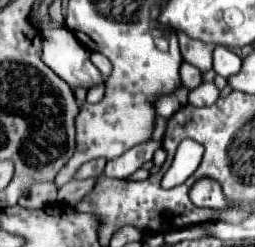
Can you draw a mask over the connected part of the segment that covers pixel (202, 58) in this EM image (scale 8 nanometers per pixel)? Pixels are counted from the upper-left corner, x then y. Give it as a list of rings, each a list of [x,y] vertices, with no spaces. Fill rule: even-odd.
[[[179,33],[179,45],[181,45],[183,59],[187,63],[199,67],[201,71],[211,69],[211,53],[213,53],[215,45],[205,45],[203,41],[193,41],[191,37],[185,37],[185,33]]]

